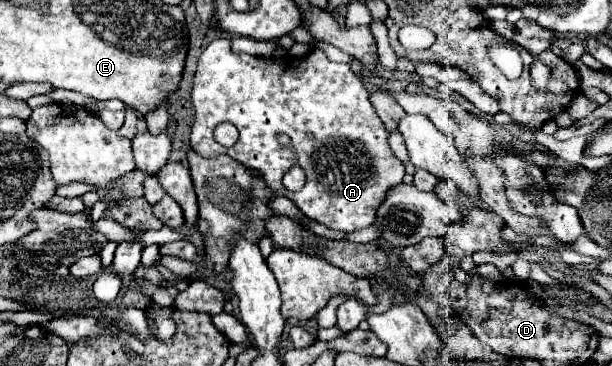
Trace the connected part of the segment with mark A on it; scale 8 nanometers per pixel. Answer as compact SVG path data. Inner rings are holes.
M229 38L213 40L197 62L197 72L193 78L191 104L195 108L195 120L191 126L191 148L199 150L203 156L227 154L243 166L255 170L267 184L269 190L287 196L297 208L311 220L341 232L353 232L367 228L375 222L377 206L385 198L385 190L395 186L405 176L403 162L395 158L387 144L387 128L379 122L373 106L369 106L369 92L361 78L351 70L349 64L331 62L323 50L315 48L307 56L279 56L261 58L249 54L235 54L229 50ZM221 122L231 122L239 130L239 140L235 146L221 146L213 130ZM285 132L291 138L291 148L277 142L277 134ZM305 132L311 132L315 140L307 140ZM297 162L305 170L305 186L299 192L289 192L283 188L281 178Z

